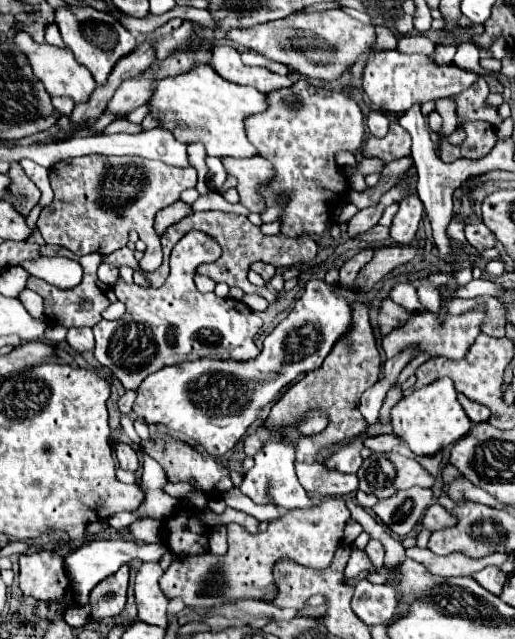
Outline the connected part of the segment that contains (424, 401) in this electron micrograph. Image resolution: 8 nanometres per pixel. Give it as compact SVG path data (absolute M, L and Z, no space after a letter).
M449 377L437 379L435 383L413 391L409 397L403 397L391 409L391 423L393 433L401 437L415 455L435 455L441 449L457 443L471 429L471 421L459 405L457 391Z

